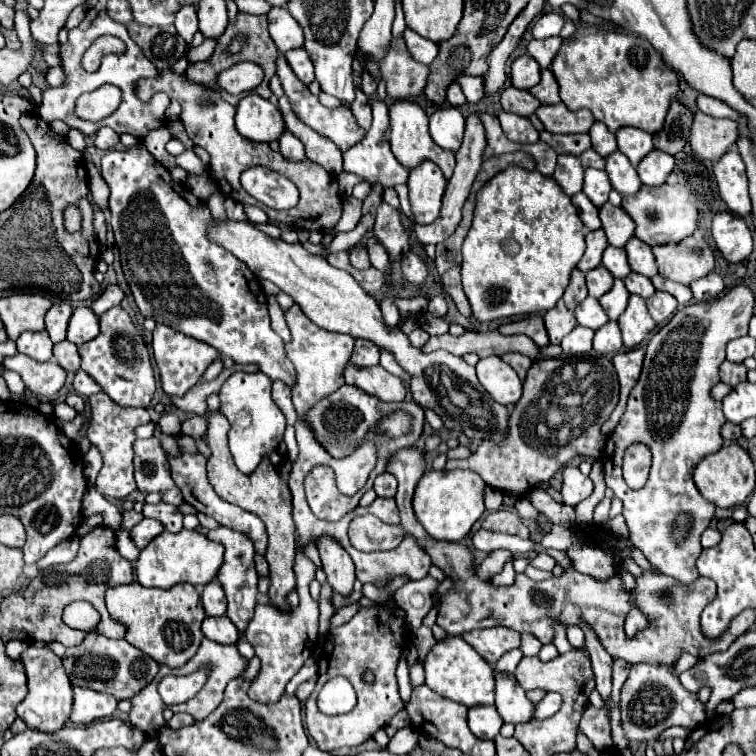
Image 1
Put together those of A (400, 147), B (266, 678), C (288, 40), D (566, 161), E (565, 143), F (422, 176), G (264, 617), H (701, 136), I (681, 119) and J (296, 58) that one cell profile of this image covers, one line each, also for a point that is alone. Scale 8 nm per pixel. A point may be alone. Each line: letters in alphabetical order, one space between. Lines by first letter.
A
B G
C
D
E
F
H
I
J

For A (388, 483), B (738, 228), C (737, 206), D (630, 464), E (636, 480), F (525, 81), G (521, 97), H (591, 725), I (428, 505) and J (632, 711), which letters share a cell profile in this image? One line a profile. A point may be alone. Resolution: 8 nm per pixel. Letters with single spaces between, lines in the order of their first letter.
A
B
C
D E
F
G
H
I
J

